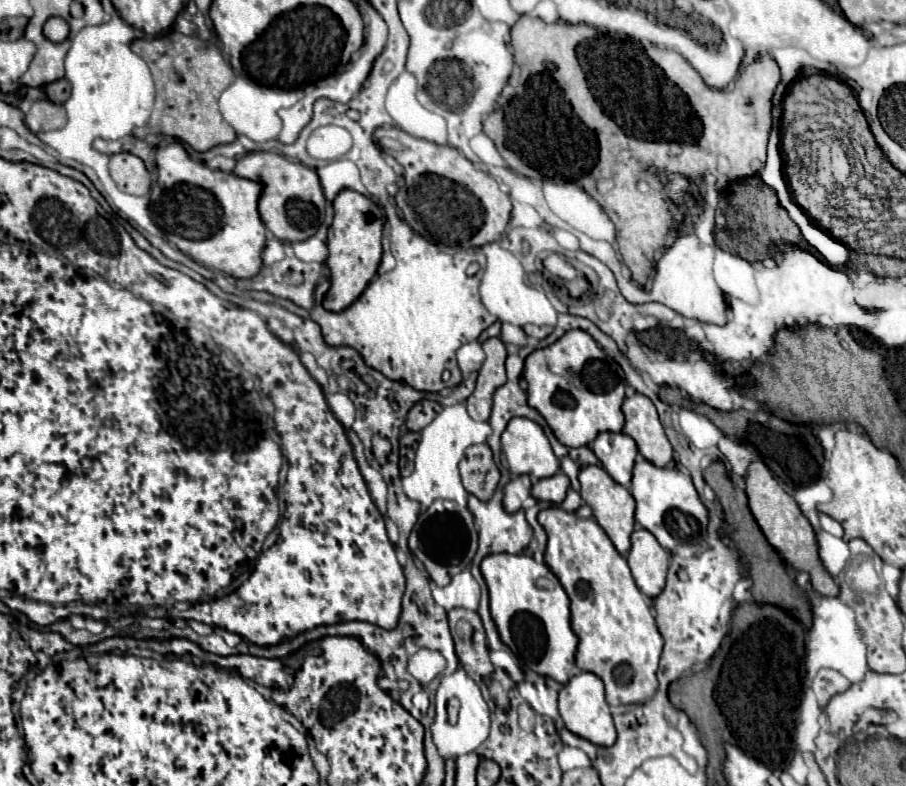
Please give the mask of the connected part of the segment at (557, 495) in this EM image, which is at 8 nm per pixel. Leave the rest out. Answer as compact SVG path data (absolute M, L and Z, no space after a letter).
M557 472L555 476L537 480L531 488L531 496L537 500L543 500L543 502L561 504L565 500L567 490L569 490L569 478L563 472Z

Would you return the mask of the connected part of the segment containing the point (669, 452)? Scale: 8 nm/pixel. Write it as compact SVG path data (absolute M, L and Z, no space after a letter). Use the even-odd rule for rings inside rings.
M643 394L625 398L623 414L625 414L623 432L637 442L639 452L659 468L667 466L673 460L673 448L665 436L665 430L659 422L653 402Z

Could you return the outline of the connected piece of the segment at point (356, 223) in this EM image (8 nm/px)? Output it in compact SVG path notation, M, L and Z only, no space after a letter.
M341 190L333 200L333 208L335 208L335 218L327 236L327 246L329 246L327 266L331 270L331 288L325 294L323 306L327 310L341 312L367 288L371 278L377 274L383 254L381 236L383 236L385 216L383 216L383 208L373 198L359 194L355 190Z

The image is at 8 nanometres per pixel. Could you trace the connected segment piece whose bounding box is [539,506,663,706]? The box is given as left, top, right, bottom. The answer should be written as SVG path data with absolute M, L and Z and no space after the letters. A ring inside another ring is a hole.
M551 506L539 512L539 522L547 532L545 564L563 584L571 600L571 626L579 638L575 664L597 674L605 684L605 696L611 706L619 704L639 704L649 700L657 690L657 666L663 650L663 638L655 626L651 606L643 592L637 588L627 560L615 550L613 542L595 518L579 518L573 512L565 512L559 506Z

